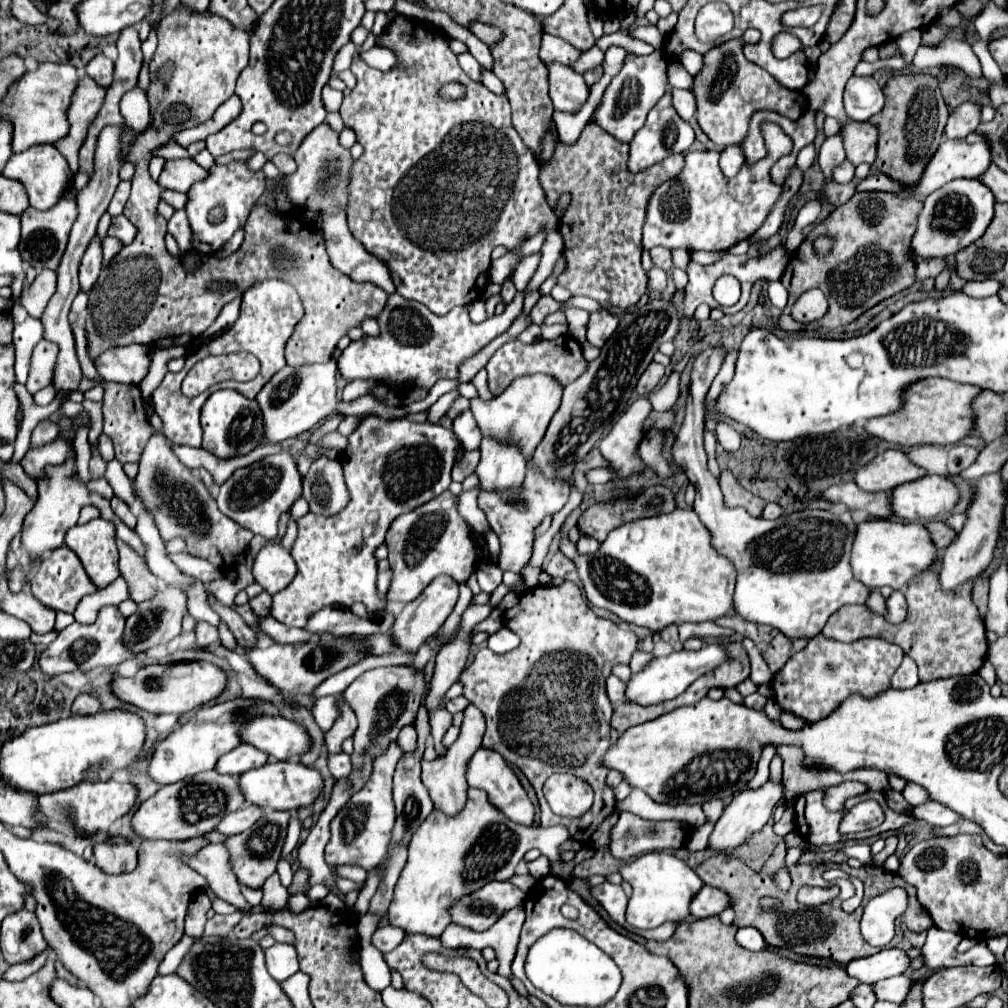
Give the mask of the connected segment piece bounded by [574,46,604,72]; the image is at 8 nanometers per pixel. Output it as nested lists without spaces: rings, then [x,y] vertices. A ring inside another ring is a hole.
[[[594,46],[594,48],[590,48],[588,52],[584,52],[584,54],[580,56],[580,60],[574,64],[574,68],[576,68],[578,72],[584,72],[584,70],[588,70],[588,68],[600,66],[602,60],[604,60],[604,52],[600,52],[600,48]]]

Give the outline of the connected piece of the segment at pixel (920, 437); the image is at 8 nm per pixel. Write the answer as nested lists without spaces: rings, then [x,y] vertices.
[[[920,380],[918,384],[910,386],[910,394],[906,394],[906,408],[902,408],[902,412],[892,412],[892,416],[870,420],[866,424],[866,430],[872,436],[900,446],[958,444],[974,430],[976,414],[972,402],[980,392],[982,388],[978,386],[958,384],[952,380]]]

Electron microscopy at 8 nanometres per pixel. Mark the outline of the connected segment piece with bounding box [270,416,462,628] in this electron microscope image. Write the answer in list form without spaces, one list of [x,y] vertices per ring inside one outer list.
[[[370,416],[362,420],[362,424],[348,440],[350,440],[346,450],[348,460],[344,462],[344,480],[350,494],[348,506],[334,516],[320,516],[308,512],[298,520],[298,536],[290,550],[290,556],[294,558],[298,572],[290,582],[290,586],[274,594],[270,606],[270,614],[286,626],[304,628],[308,614],[324,606],[350,608],[354,602],[364,602],[368,614],[380,614],[384,610],[386,602],[376,596],[374,550],[384,542],[384,534],[396,516],[404,512],[412,512],[414,508],[430,502],[432,498],[448,490],[452,482],[450,470],[462,448],[462,442],[454,436],[454,432],[442,428],[440,424],[430,424],[430,422],[418,424],[418,422],[408,422],[406,418],[384,420],[380,416]]]

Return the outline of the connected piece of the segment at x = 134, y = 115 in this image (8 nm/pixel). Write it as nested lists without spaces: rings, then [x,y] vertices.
[[[134,88],[132,92],[128,92],[122,98],[120,112],[124,116],[124,122],[132,130],[136,130],[136,132],[144,132],[146,128],[152,126],[152,118],[150,118],[150,110],[148,110],[148,100],[146,100],[146,94],[140,88]]]

